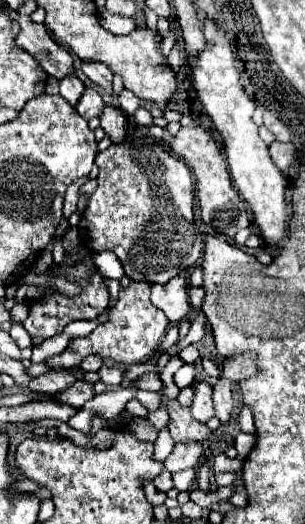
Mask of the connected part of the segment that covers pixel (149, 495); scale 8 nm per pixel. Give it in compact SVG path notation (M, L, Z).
M152 483L146 484L144 486L144 493L147 500L154 506L154 505L161 505L164 504L165 500L167 499L167 495L164 492L159 491Z

